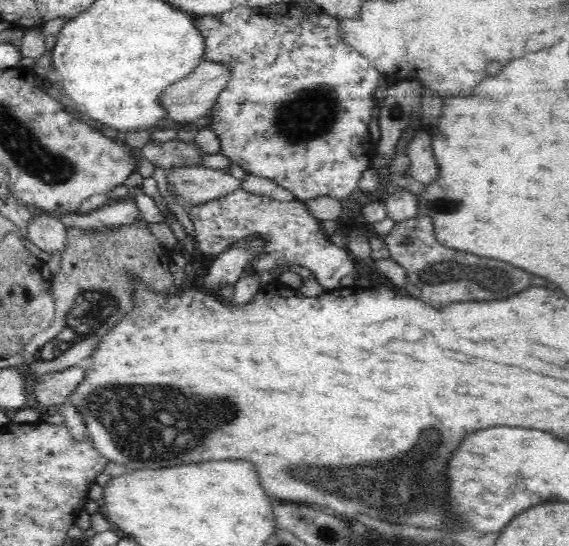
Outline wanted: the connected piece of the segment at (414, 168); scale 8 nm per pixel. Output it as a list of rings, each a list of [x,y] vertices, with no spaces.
[[[416,131],[409,143],[407,155],[410,158],[408,171],[411,176],[424,186],[434,183],[438,179],[438,165],[432,151],[432,137],[426,131]]]

